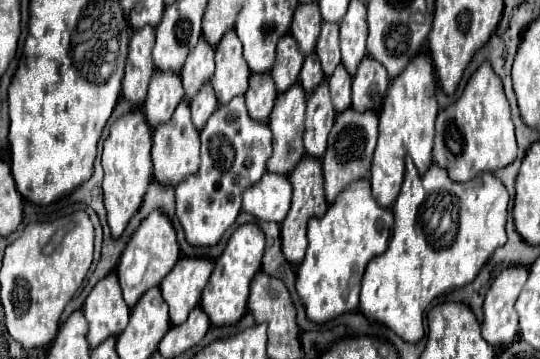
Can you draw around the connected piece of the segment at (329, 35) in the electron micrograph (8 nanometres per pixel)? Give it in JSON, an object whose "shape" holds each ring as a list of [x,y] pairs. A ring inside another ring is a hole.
{"shape":[[[323,23],[321,37],[317,41],[315,49],[325,77],[331,77],[335,67],[341,63],[341,51],[339,51],[339,25],[337,23]]]}

